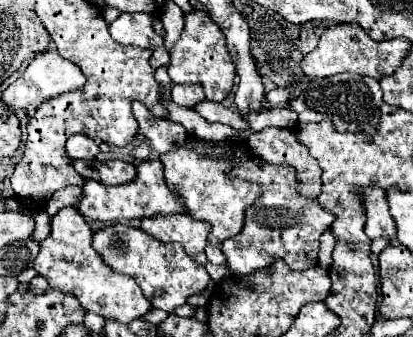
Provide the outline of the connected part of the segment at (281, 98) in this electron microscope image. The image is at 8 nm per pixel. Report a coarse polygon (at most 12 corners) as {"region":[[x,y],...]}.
{"region":[[290,85],[272,89],[266,95],[272,107],[290,101]]}

